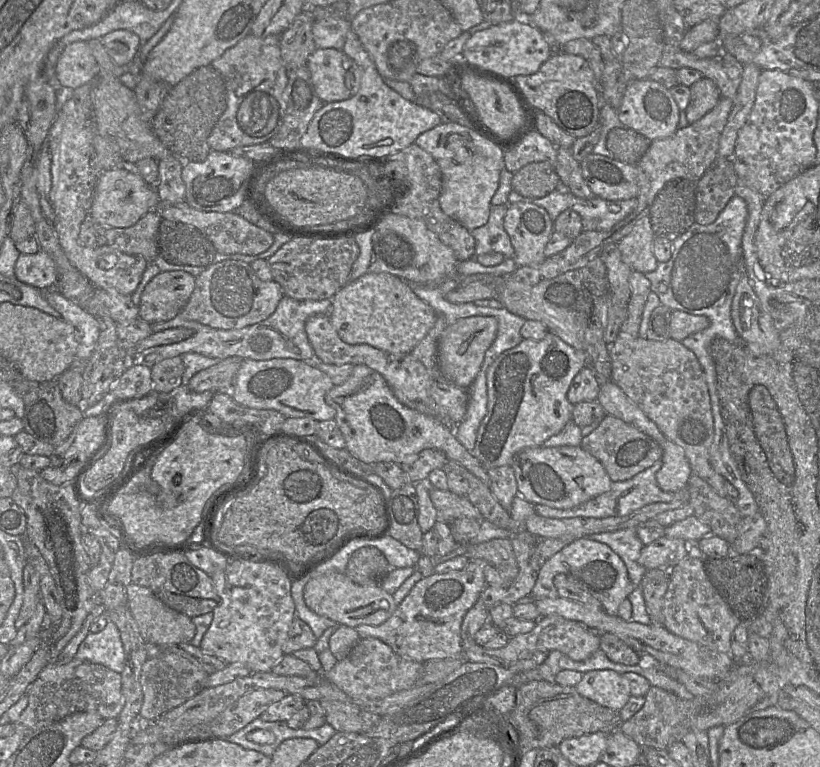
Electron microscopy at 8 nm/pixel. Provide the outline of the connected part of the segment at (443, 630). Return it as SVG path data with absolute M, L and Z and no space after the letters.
M475 558L469 559L467 566L460 571L433 573L424 577L415 584L384 623L356 627L360 639L378 638L399 656L419 663L462 656L462 621L487 585L484 569L485 562Z

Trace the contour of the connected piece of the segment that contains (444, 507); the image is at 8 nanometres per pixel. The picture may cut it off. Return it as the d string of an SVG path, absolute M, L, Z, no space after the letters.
M429 486L430 499L437 510L437 520L450 524L460 518L471 518L482 523L484 520L480 511L466 496L452 493L450 490L440 490Z

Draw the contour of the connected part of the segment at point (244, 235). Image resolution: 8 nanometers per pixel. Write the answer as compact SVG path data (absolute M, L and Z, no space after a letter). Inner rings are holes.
M159 201L155 210L162 219L179 221L202 232L222 254L255 255L269 249L273 243L273 234L255 226L236 212L203 212L192 208L185 201L170 203Z

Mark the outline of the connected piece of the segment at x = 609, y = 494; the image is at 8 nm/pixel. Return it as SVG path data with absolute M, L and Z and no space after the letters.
M659 460L649 468L643 470L628 480L617 482L612 481L609 491L600 494L593 499L590 499L579 506L570 509L558 509L542 504L537 504L535 505L536 513L549 518L605 518L609 516L627 516L632 512L642 508L643 506L651 503L667 503L680 499L681 492L665 492L659 487L656 481L656 474L661 466L662 462Z

